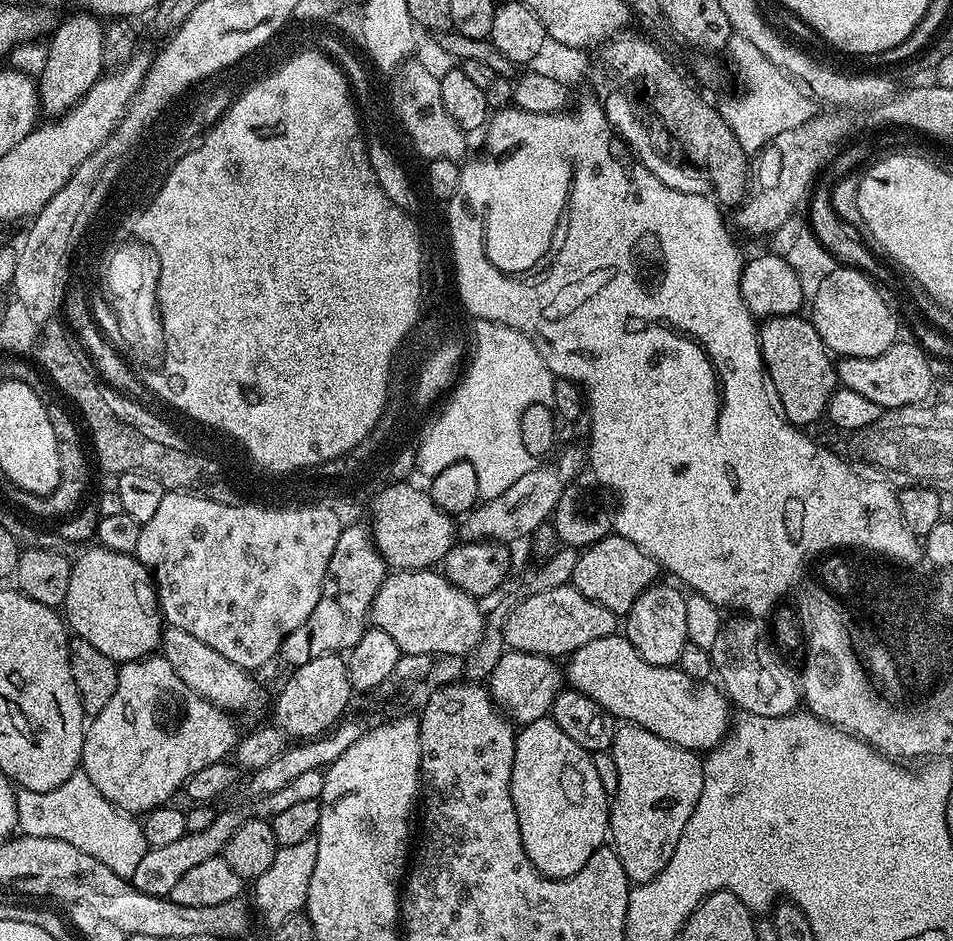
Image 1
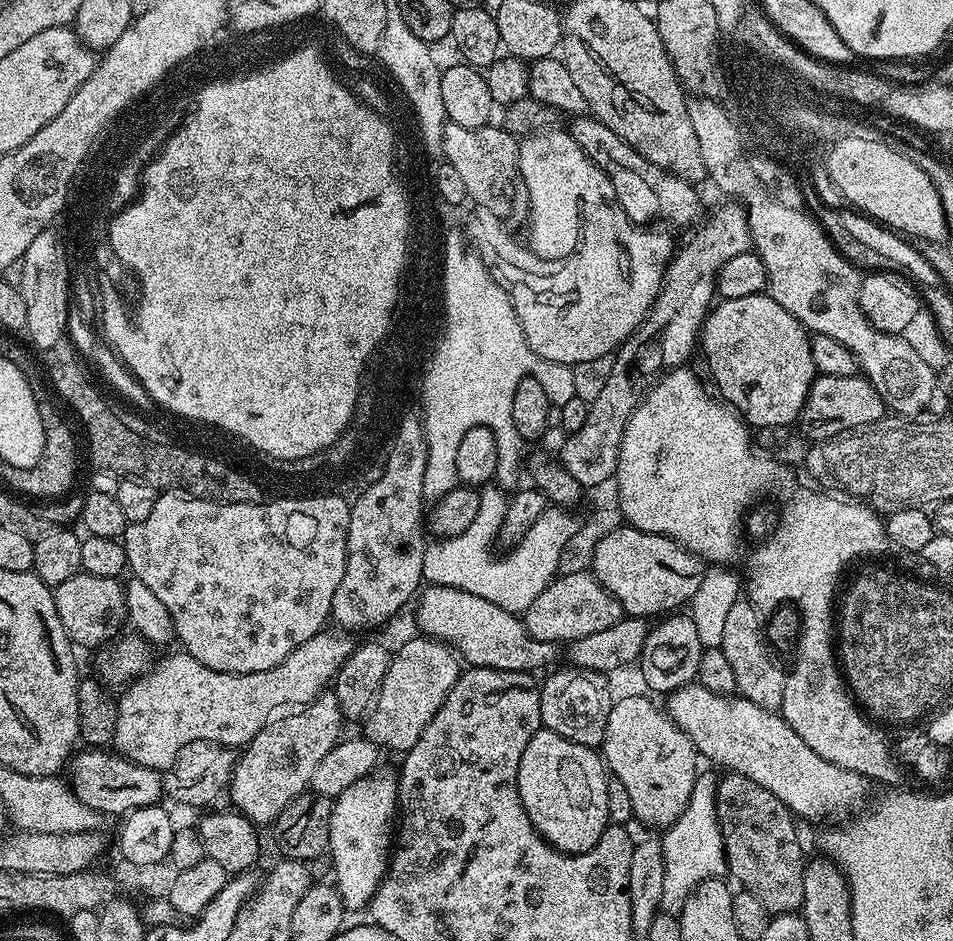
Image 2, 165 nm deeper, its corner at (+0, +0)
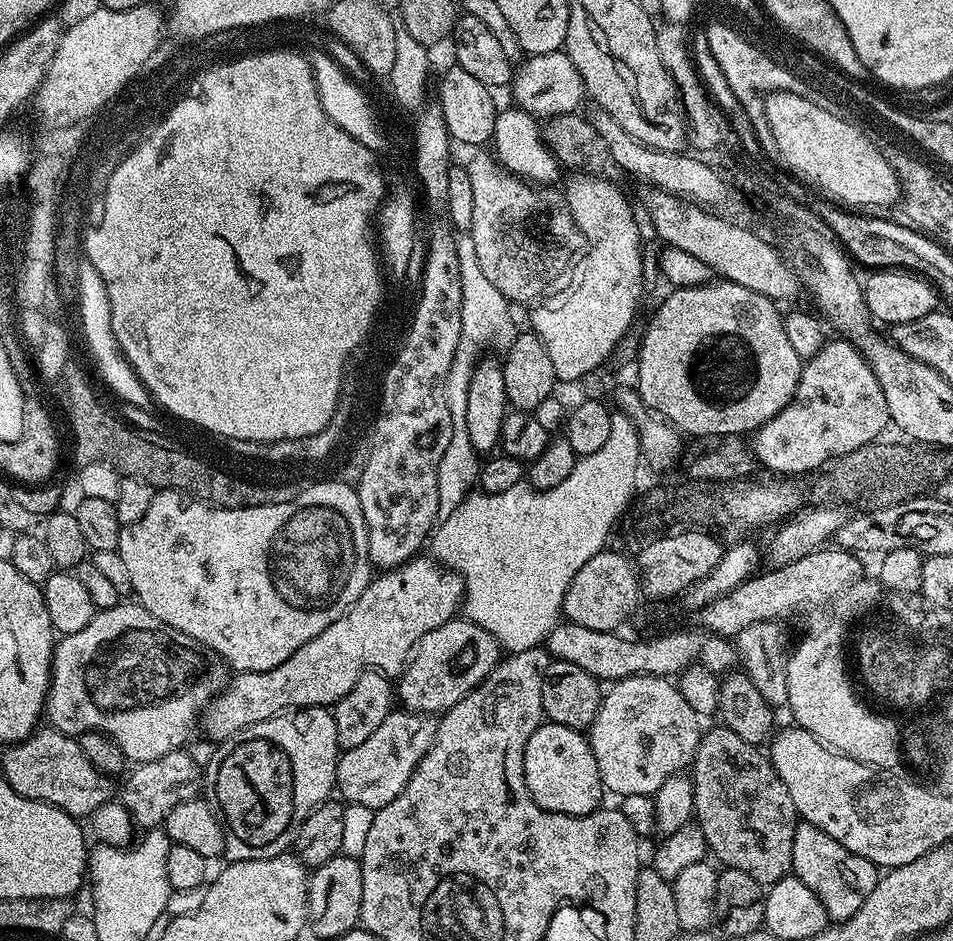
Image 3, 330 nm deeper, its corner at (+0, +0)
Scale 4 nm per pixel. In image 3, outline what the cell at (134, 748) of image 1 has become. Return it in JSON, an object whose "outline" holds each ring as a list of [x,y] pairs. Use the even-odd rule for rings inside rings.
{"outline":[[[417,554],[396,568],[381,571],[368,583],[366,590],[362,590],[358,602],[354,602],[354,606],[350,606],[346,614],[342,614],[342,618],[330,622],[330,626],[326,626],[322,634],[310,638],[306,646],[294,650],[294,654],[290,654],[290,658],[286,658],[282,666],[274,666],[274,670],[265,672],[241,672],[233,675],[220,695],[209,700],[203,709],[202,728],[204,724],[204,732],[210,739],[223,742],[246,726],[262,724],[270,717],[289,710],[320,710],[323,704],[335,706],[343,696],[350,694],[350,686],[358,682],[365,670],[379,670],[389,678],[399,677],[416,651],[417,642],[430,630],[453,619],[461,611],[463,603],[464,579],[427,555]]]}

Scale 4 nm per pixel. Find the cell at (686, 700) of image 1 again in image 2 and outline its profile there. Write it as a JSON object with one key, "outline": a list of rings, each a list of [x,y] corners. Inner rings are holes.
{"outline":[[[699,682],[682,686],[671,693],[667,700],[668,717],[682,730],[682,734],[686,734],[686,738],[690,738],[703,759],[705,756],[706,759],[721,764],[728,772],[737,772],[750,778],[750,782],[758,782],[762,790],[770,790],[770,794],[774,794],[774,798],[778,798],[797,817],[820,820],[823,816],[837,816],[837,821],[844,822],[855,817],[865,807],[863,804],[868,796],[869,779],[819,757],[787,724],[780,712],[762,710],[762,706],[754,706],[754,702],[741,695],[714,694]]]}

